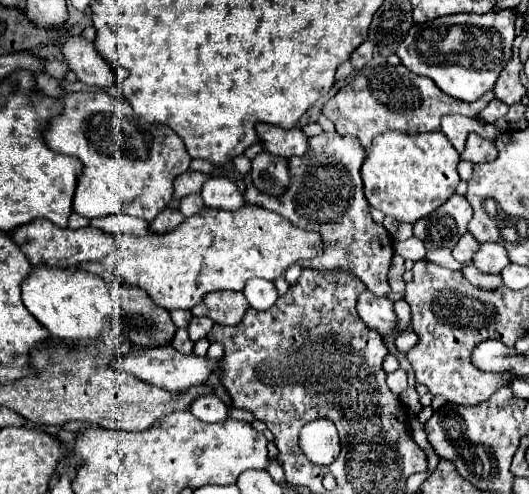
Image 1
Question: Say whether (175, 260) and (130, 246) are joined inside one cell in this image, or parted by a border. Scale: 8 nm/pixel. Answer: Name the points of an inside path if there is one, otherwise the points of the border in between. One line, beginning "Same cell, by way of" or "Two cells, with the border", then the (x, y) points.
Same cell, by way of (152, 261)

